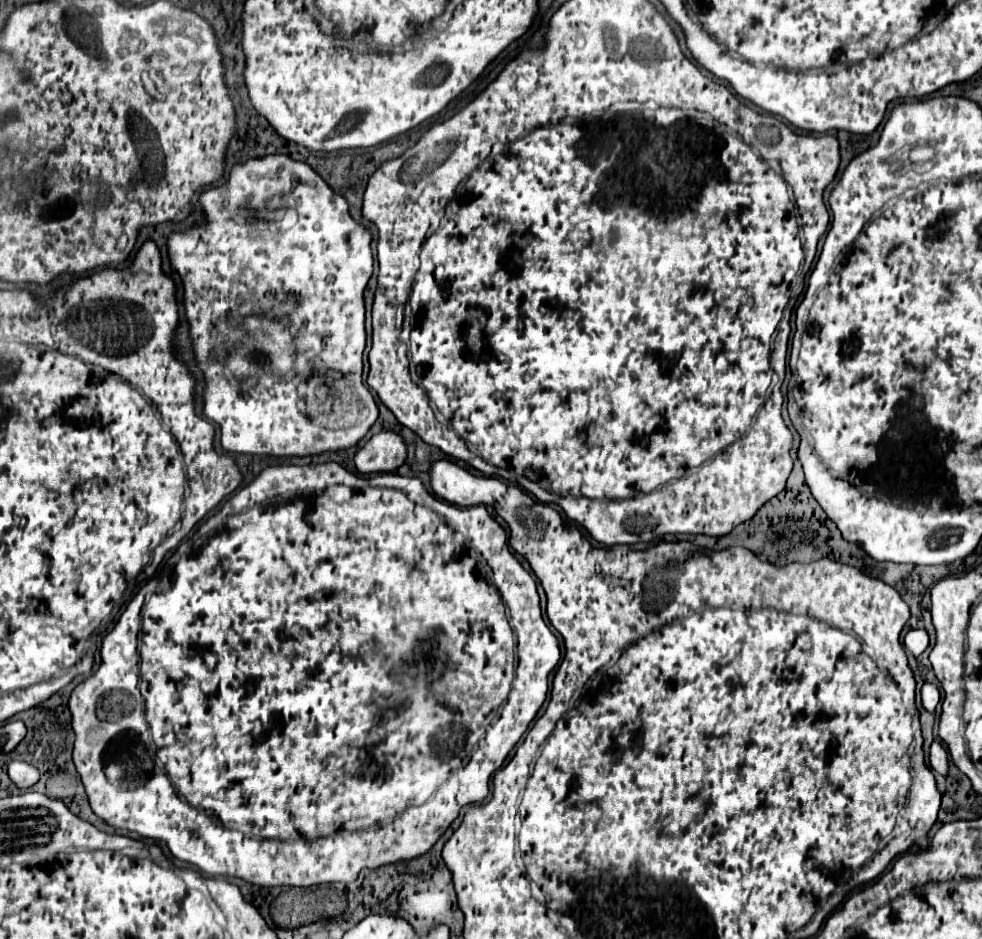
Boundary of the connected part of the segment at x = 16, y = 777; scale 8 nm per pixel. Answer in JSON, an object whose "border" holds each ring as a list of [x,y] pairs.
{"border":[[[11,761],[7,773],[9,773],[9,779],[21,789],[27,789],[39,781],[39,771],[25,761]]]}

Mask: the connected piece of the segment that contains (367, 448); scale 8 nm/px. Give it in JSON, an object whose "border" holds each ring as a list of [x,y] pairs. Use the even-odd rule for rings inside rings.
{"border":[[[381,431],[373,435],[355,455],[355,467],[363,475],[391,473],[403,465],[407,447],[403,439],[393,431]]]}

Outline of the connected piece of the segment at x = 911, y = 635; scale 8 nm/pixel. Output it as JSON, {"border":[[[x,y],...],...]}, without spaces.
{"border":[[[911,629],[907,635],[905,635],[905,647],[915,655],[919,657],[929,645],[929,635],[925,629]]]}

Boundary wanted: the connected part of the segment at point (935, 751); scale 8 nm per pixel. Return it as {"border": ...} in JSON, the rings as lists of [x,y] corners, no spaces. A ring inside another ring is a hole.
{"border":[[[933,741],[933,745],[931,745],[929,763],[931,763],[933,771],[937,771],[941,775],[947,775],[947,751],[939,741]]]}

